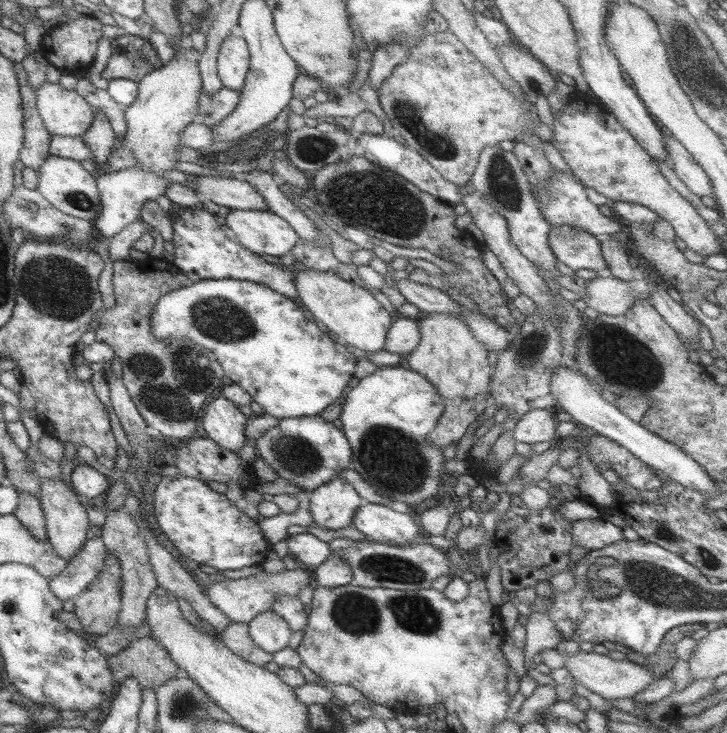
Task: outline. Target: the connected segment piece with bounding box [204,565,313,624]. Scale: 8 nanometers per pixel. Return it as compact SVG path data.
M300 565L294 570L286 568L284 571L275 573L262 570L258 574L245 578L211 582L204 586L204 590L208 600L232 623L248 624L256 615L272 611L274 599L278 599L278 595L299 596L300 591L308 588L309 584L313 584L312 572Z

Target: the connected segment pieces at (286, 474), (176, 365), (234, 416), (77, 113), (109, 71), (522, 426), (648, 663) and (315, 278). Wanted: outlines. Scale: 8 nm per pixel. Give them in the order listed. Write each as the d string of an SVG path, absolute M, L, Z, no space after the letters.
M320 416L288 418L277 423L277 426L266 430L254 441L258 457L262 458L279 478L288 480L302 488L307 493L312 493L321 484L328 483L340 475L351 465L352 452L344 432L336 428L331 422L326 422Z
M149 258L146 262L126 260L113 263L112 286L116 305L103 309L99 313L100 324L95 330L96 342L108 344L114 354L120 358L123 384L136 406L139 416L144 418L146 427L152 437L168 436L180 441L192 439L196 431L196 422L204 402L214 392L223 388L224 371L212 352L195 342L184 340L158 340L150 330L150 313L158 299L167 292L186 287L192 281L174 264L164 259Z
M223 397L216 398L208 404L202 416L202 424L208 439L221 448L236 452L247 441L244 433L247 420L236 405Z
M44 83L35 93L38 114L51 135L81 137L99 110L75 90L65 89L58 83Z
M119 33L111 40L112 55L101 72L106 80L126 79L137 83L143 76L163 66L156 48L145 36Z
M532 409L518 419L511 432L517 442L532 445L550 441L556 434L557 426L558 420L554 411Z
M698 623L682 624L676 626L676 628L672 628L672 630L668 630L664 635L664 639L662 639L662 643L658 645L658 649L649 655L638 654L632 649L616 643L605 645L610 649L619 650L626 654L626 660L634 664L639 664L643 668L648 668L657 679L670 676L672 668L676 665L676 661L678 661L675 652L676 643L688 636L690 632L698 630L701 626L703 625Z
M302 269L291 272L292 282L296 286L296 302L312 312L316 322L322 322L322 326L338 336L340 344L349 344L364 350L368 354L384 350L386 333L392 326L392 316L388 310L376 300L369 290L362 286L339 277L334 273Z

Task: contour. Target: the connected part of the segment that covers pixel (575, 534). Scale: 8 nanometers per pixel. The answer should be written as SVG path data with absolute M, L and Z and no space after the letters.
M603 519L577 520L570 524L569 532L577 546L586 550L600 550L624 540L623 530Z

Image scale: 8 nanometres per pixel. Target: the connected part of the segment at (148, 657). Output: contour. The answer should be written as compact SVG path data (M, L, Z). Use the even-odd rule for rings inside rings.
M148 636L134 640L107 661L116 684L135 679L140 688L156 688L173 680L179 668L158 640Z

